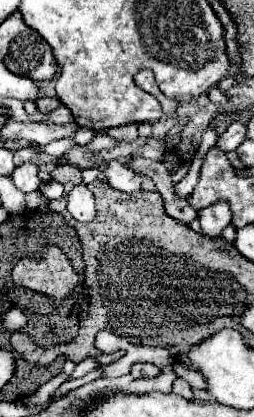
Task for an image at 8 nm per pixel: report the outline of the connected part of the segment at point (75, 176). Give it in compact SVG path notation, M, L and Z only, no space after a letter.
M68 167L68 169L54 169L52 173L54 181L60 181L64 185L64 197L60 201L66 201L66 195L72 191L72 187L76 187L82 181L82 173L76 167Z

